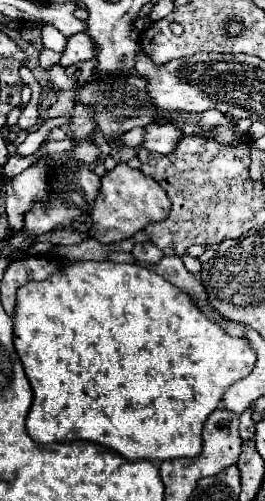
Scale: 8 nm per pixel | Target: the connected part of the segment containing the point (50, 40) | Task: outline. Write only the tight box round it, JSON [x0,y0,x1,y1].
[41,27,67,53]

